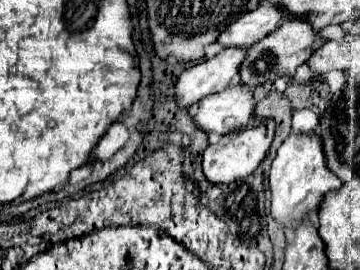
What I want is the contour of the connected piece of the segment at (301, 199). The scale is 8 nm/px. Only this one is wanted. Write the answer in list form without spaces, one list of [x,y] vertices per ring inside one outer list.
[[[291,133],[283,145],[277,149],[277,157],[271,163],[269,173],[271,185],[271,215],[283,229],[295,229],[299,223],[309,219],[319,211],[325,195],[329,191],[341,189],[341,179],[329,171],[321,147],[321,139],[317,133],[301,135]]]

